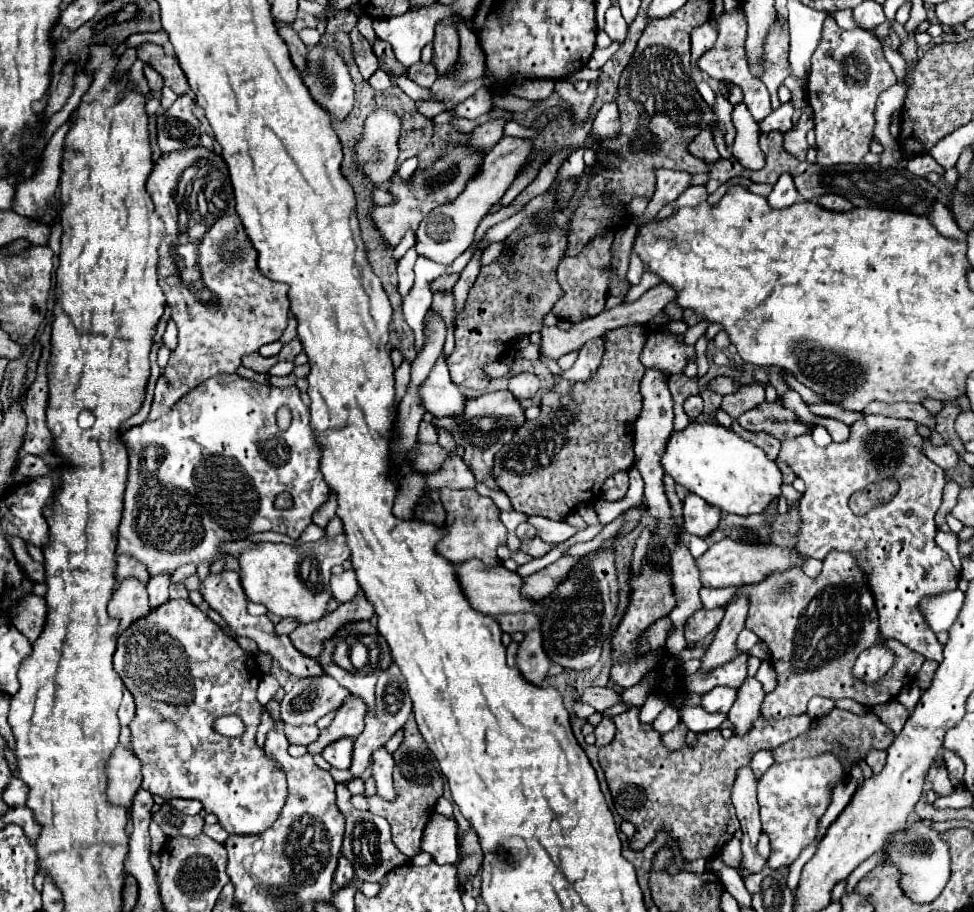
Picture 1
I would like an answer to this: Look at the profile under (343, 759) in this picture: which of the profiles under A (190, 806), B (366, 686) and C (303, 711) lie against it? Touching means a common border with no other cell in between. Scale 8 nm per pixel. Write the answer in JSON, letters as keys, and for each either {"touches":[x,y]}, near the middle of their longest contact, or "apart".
{"A":"apart","B":"apart","C":"apart"}

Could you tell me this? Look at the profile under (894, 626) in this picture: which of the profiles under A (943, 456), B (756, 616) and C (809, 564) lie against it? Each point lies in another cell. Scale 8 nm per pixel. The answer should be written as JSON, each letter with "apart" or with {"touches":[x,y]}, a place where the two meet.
{"A":{"touches":[929,458]},"B":{"touches":[866,581]},"C":{"touches":[812,557]}}

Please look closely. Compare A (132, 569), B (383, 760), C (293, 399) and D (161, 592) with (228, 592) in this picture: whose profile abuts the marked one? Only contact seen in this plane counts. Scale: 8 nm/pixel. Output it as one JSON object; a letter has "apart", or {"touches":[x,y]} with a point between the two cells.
{"A":"apart","B":"apart","C":{"touches":[231,570]},"D":"apart"}

